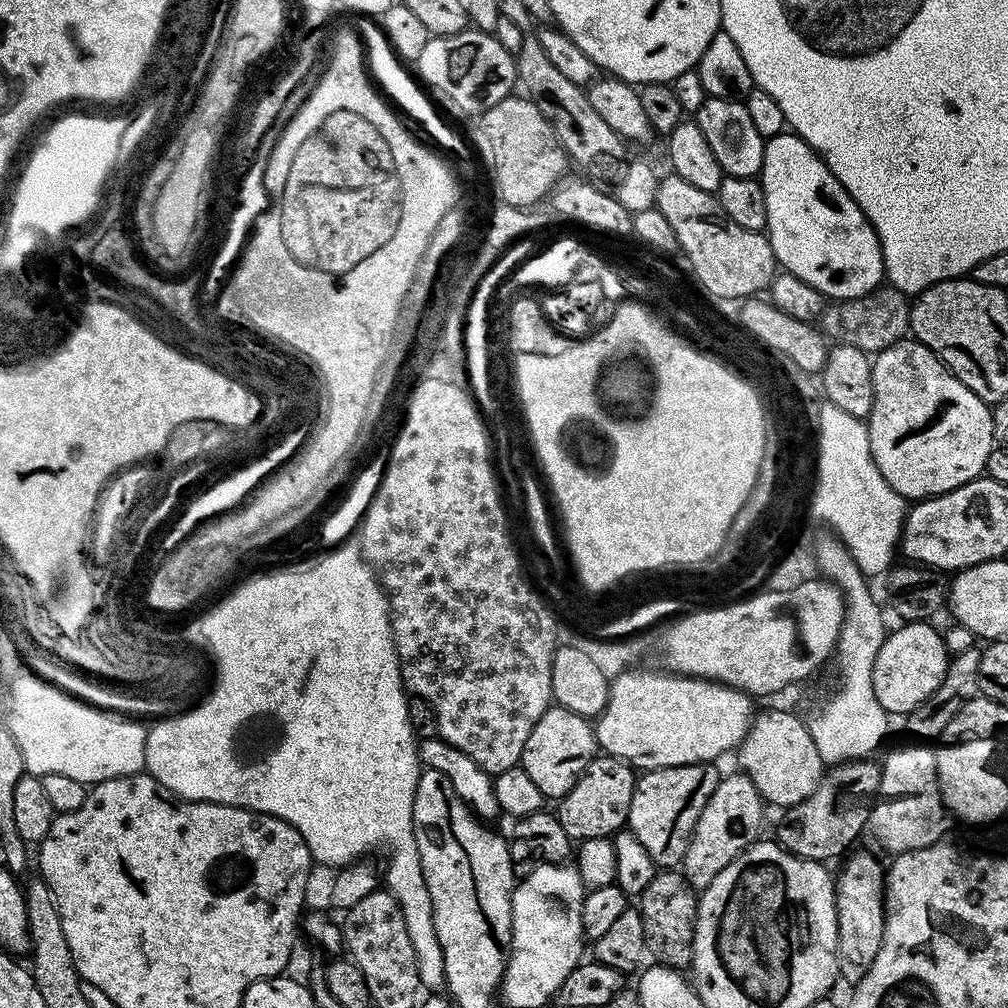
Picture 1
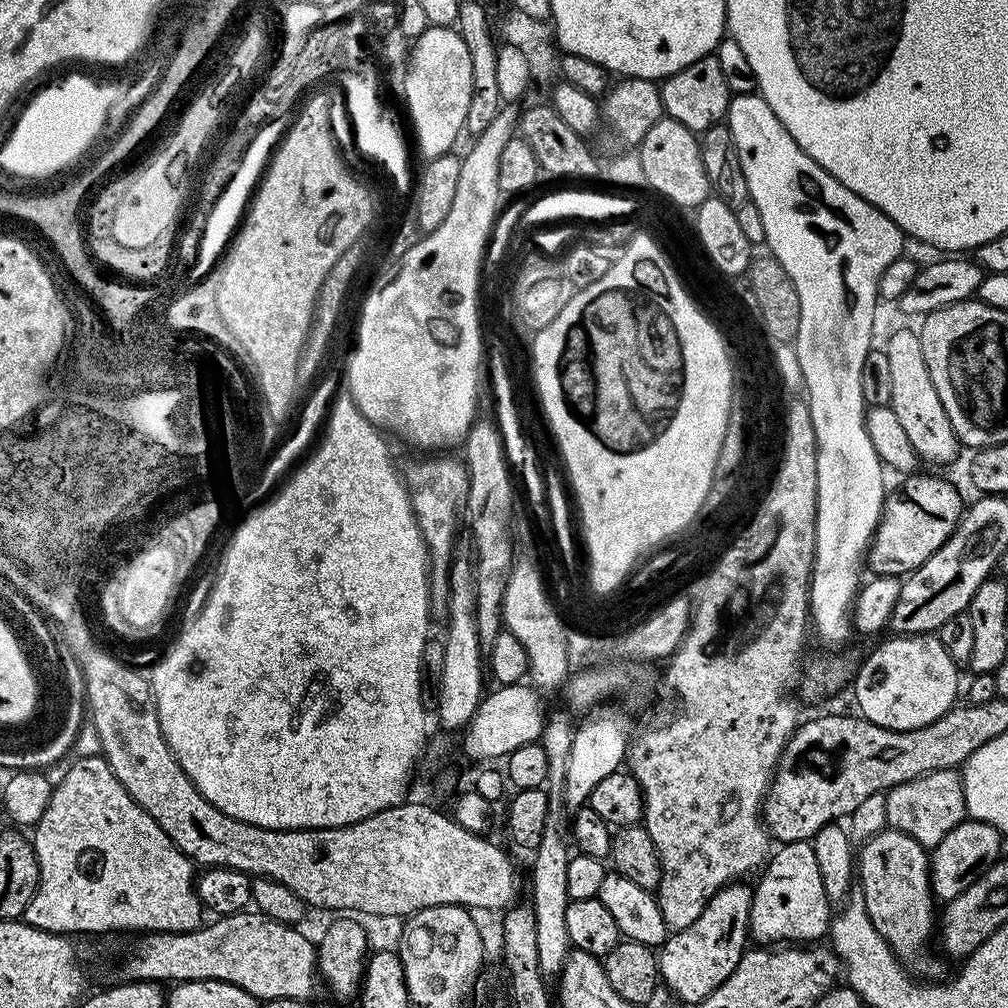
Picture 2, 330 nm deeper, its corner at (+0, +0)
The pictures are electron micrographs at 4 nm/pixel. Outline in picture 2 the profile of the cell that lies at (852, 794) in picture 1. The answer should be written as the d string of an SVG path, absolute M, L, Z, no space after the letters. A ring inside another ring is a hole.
M733 882L718 890L718 894L710 898L706 910L702 910L686 930L671 933L660 945L658 959L663 987L668 987L682 1003L694 1006L702 1002L702 998L714 994L714 990L734 974L734 966L738 966L750 940L753 889L746 885Z

